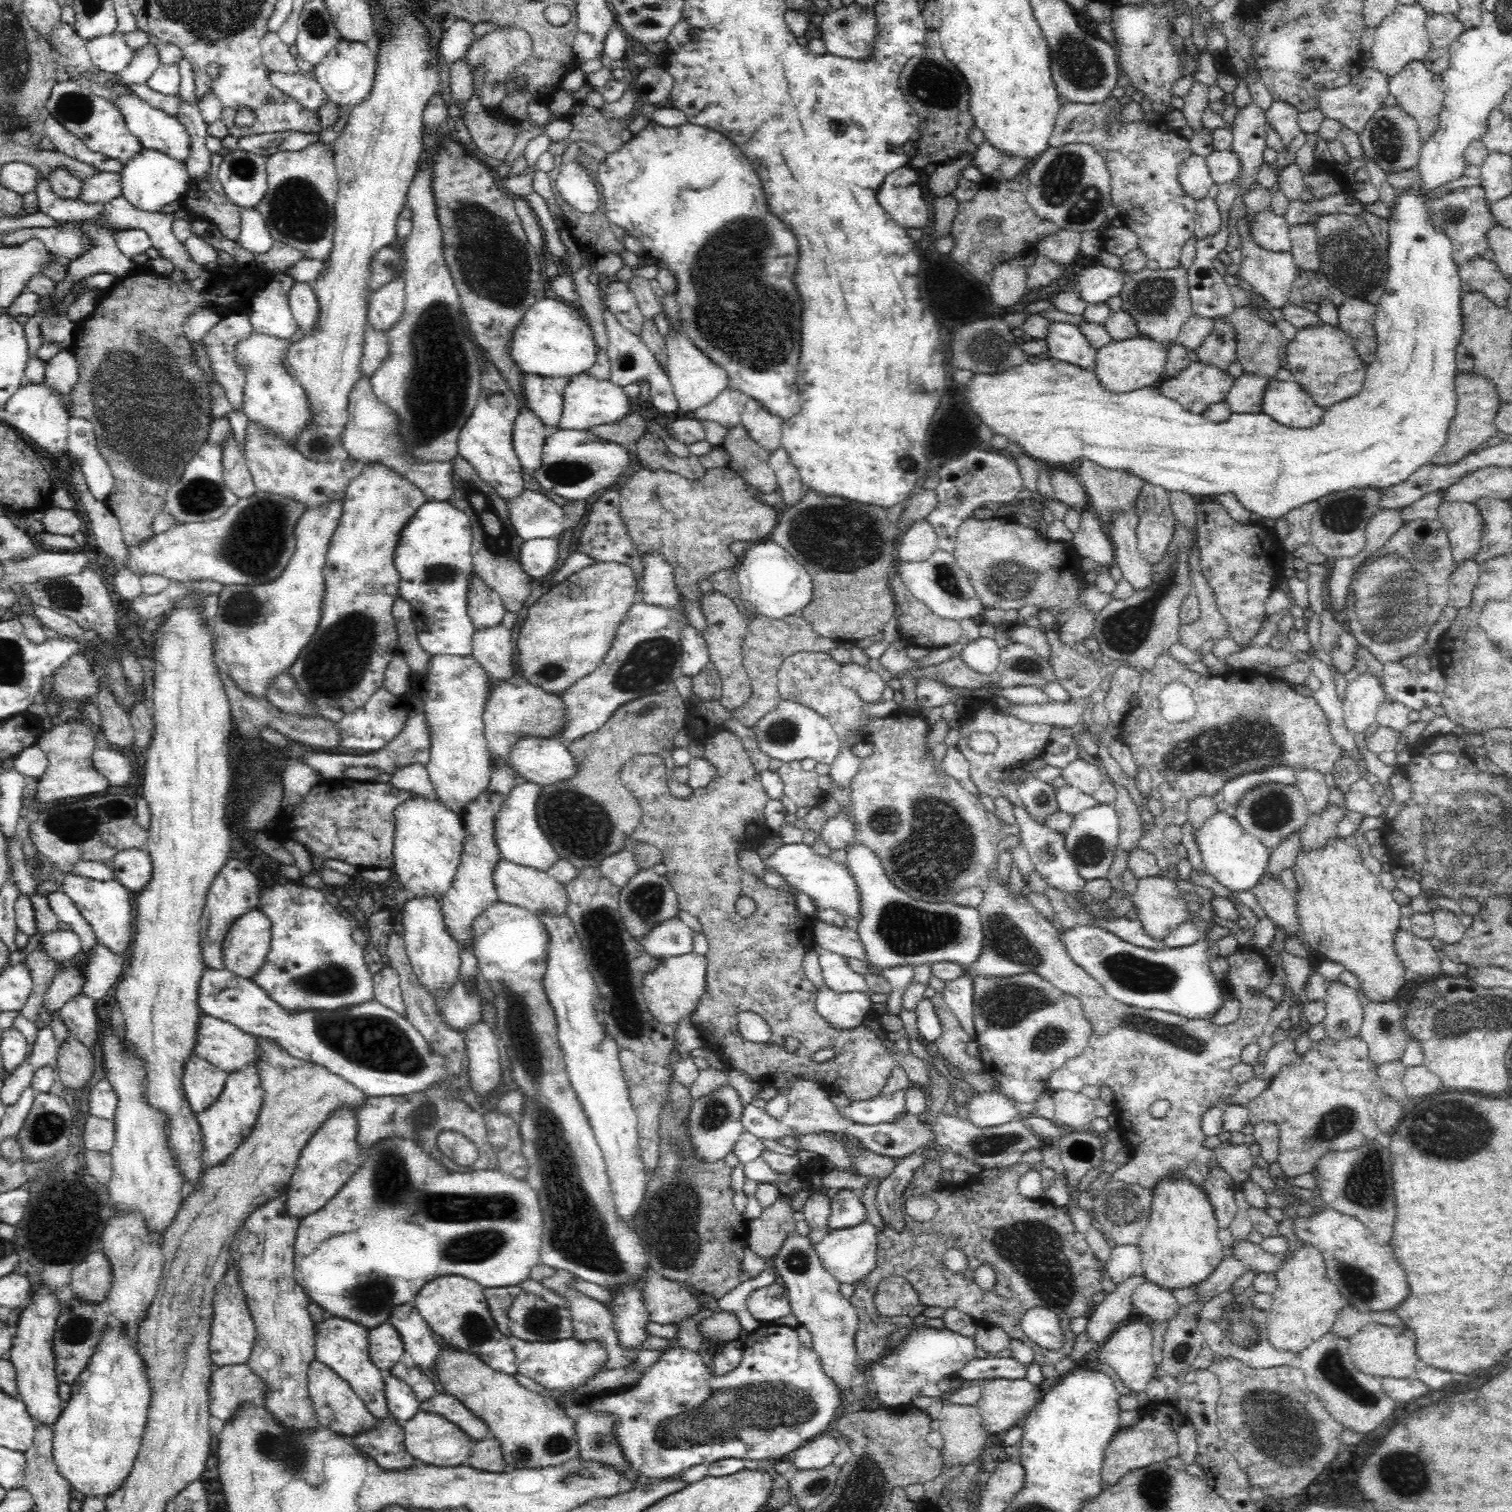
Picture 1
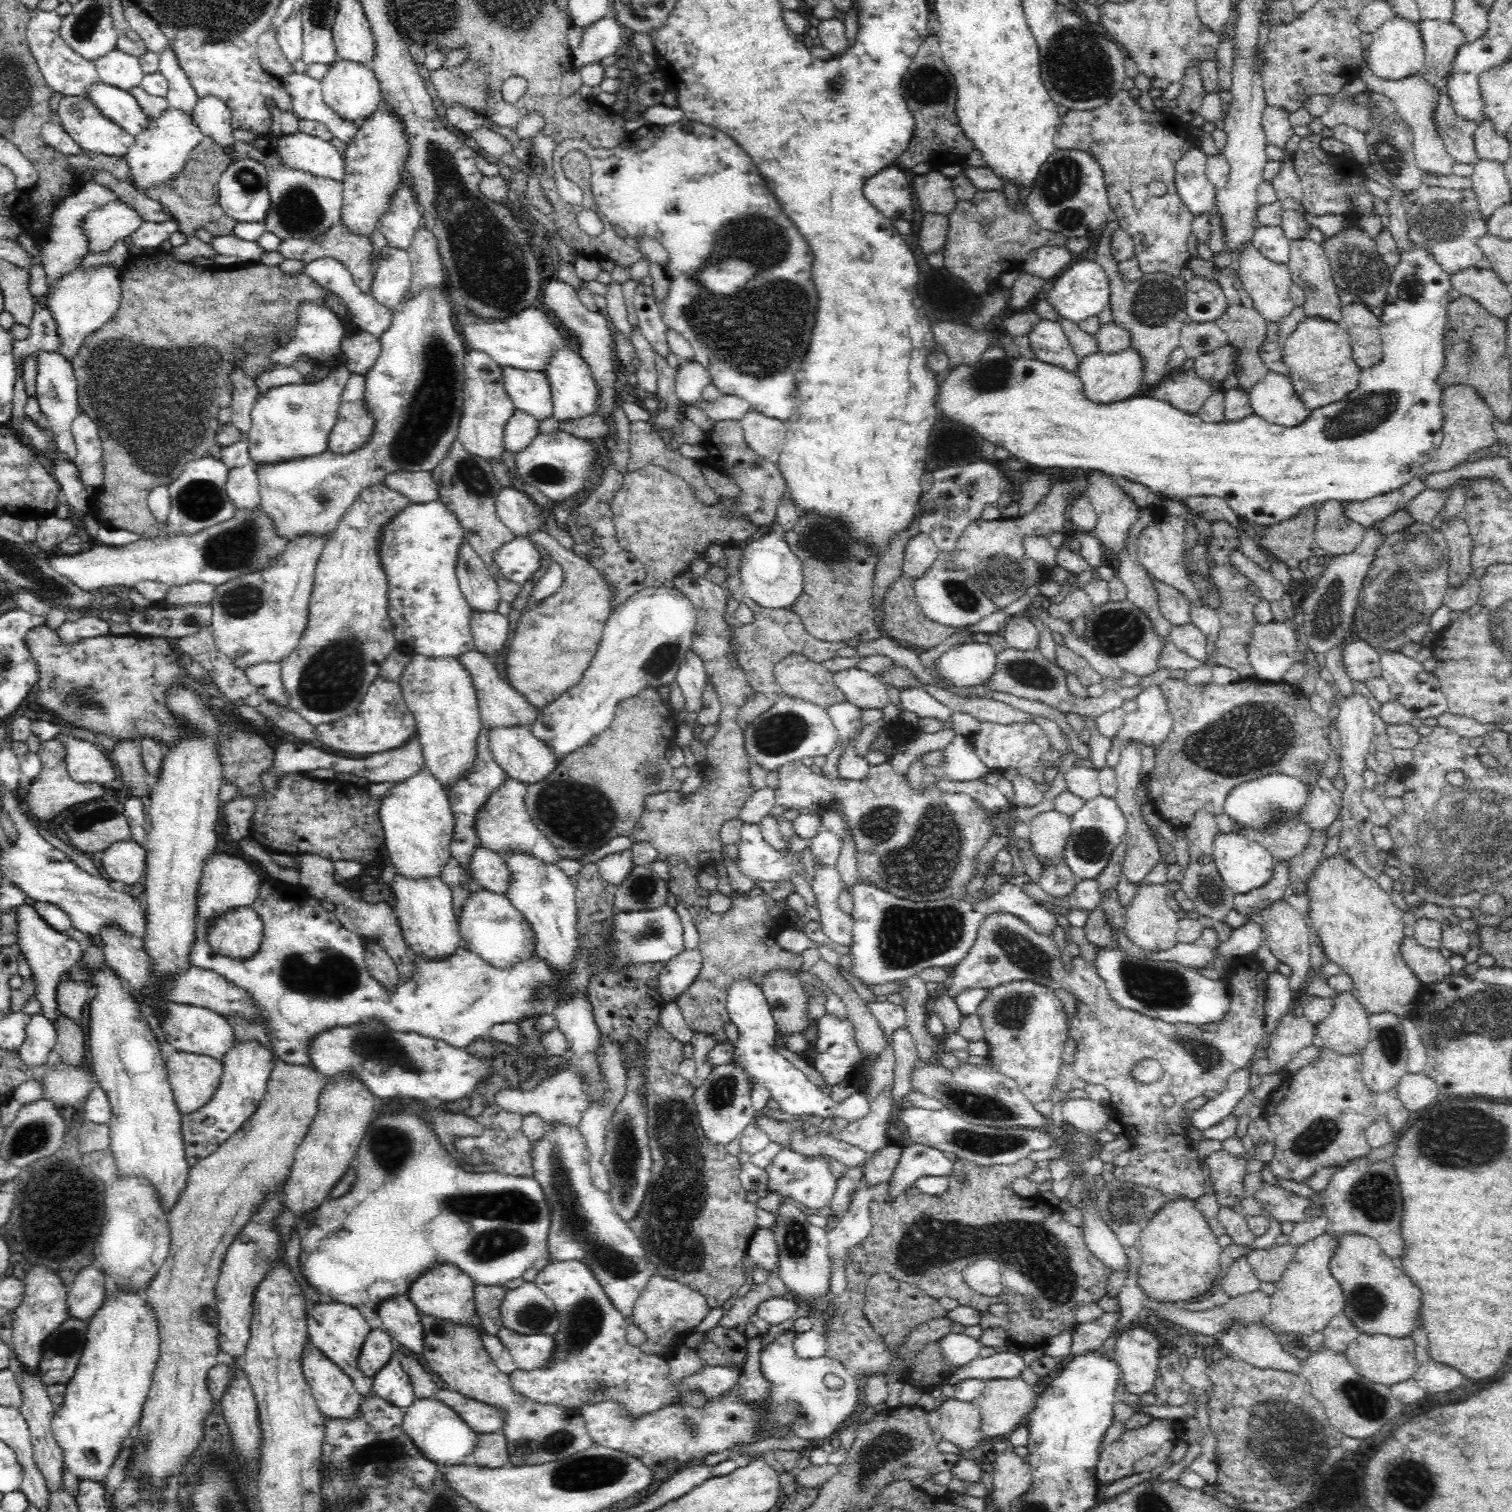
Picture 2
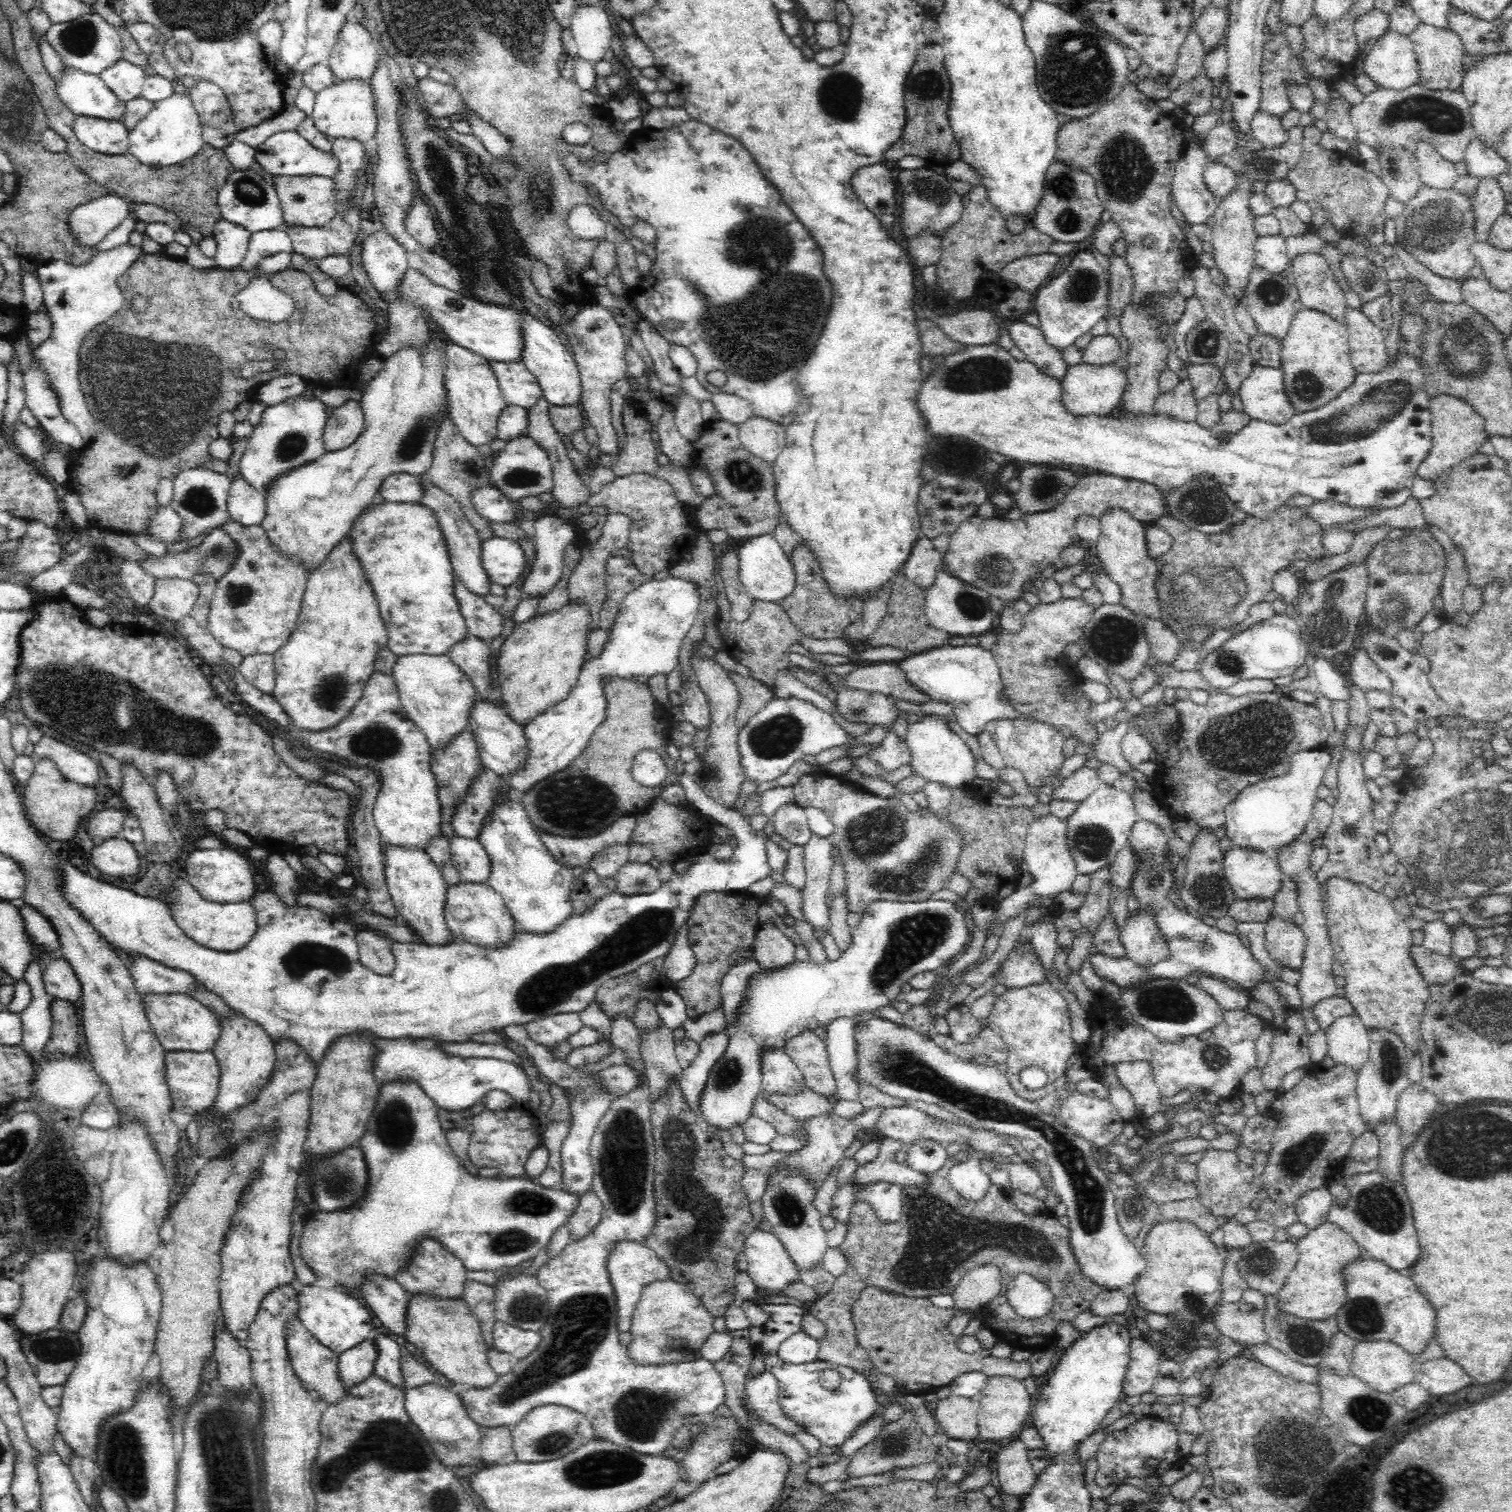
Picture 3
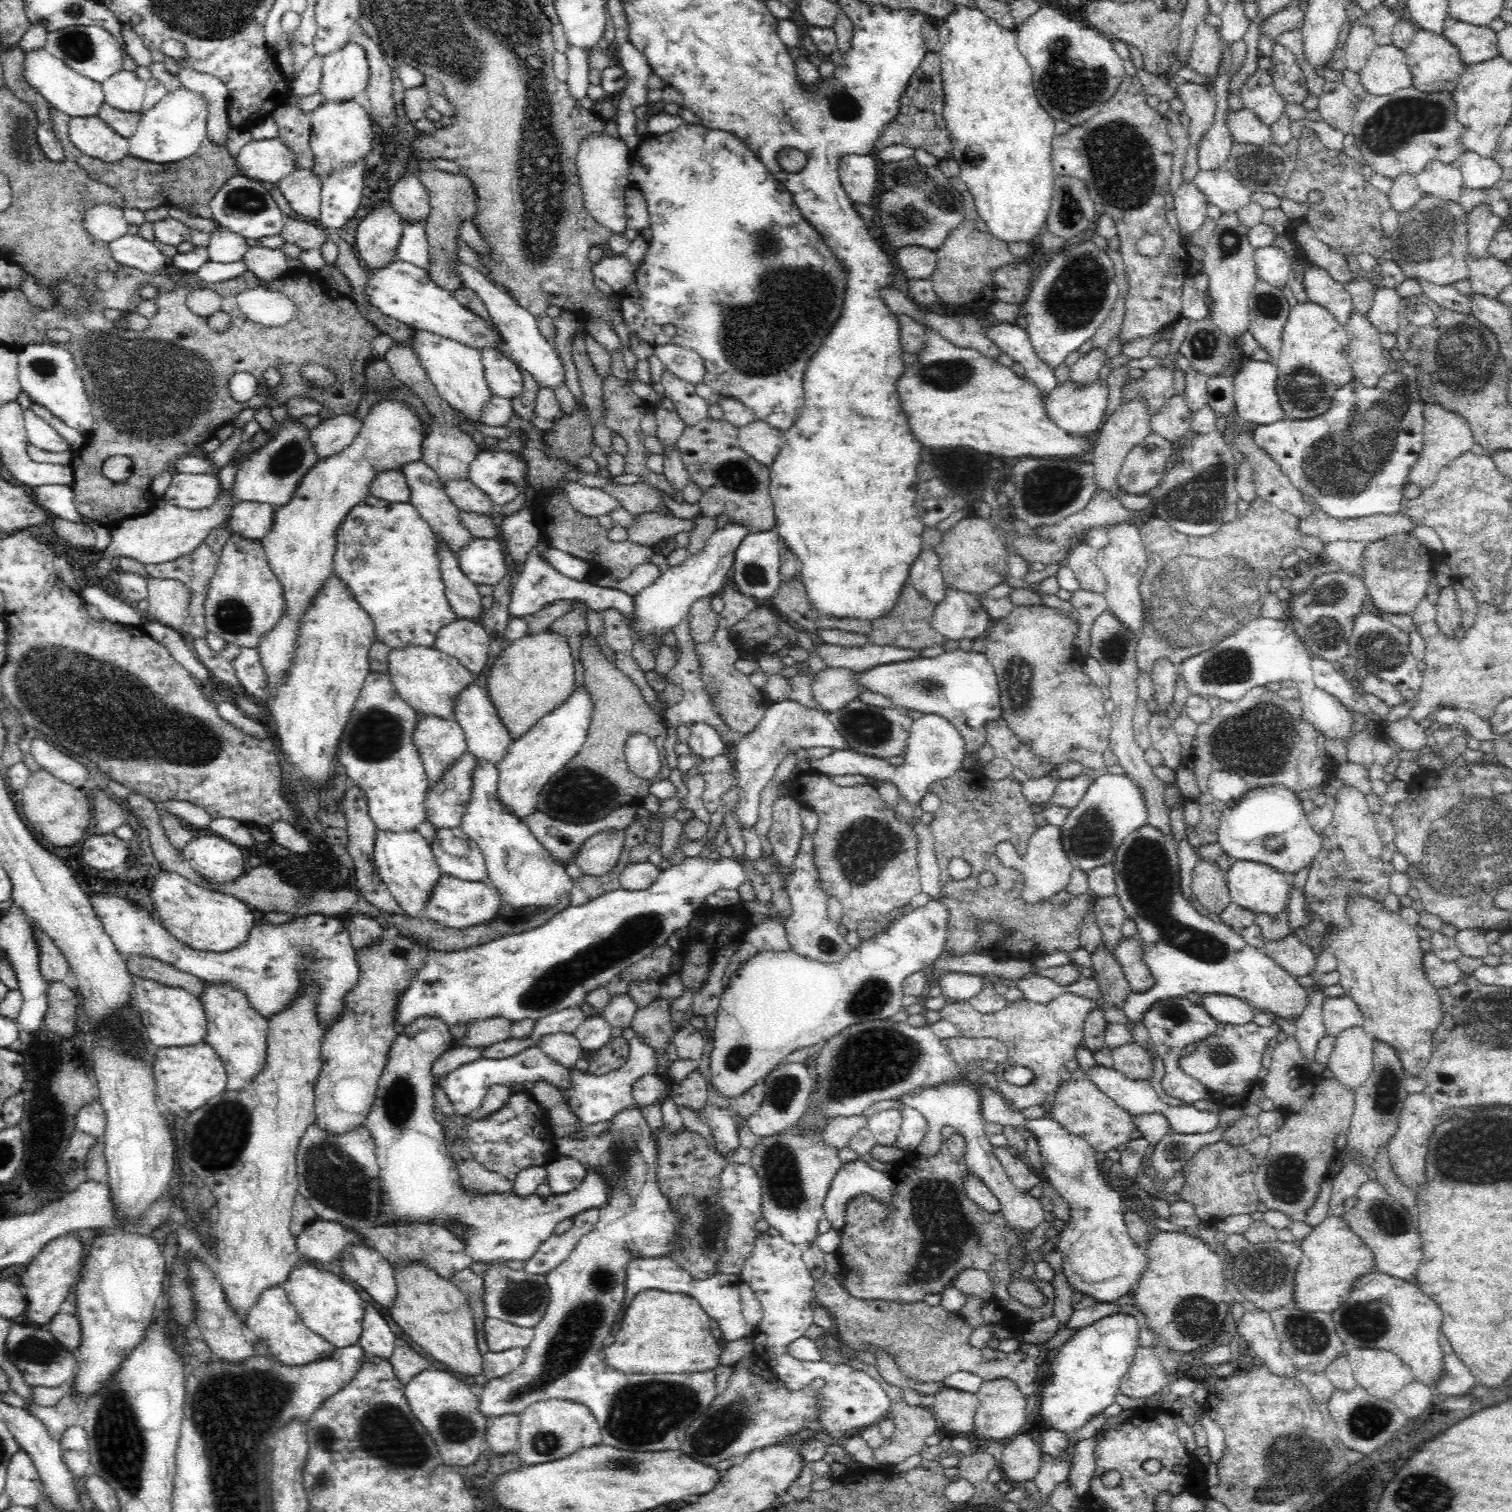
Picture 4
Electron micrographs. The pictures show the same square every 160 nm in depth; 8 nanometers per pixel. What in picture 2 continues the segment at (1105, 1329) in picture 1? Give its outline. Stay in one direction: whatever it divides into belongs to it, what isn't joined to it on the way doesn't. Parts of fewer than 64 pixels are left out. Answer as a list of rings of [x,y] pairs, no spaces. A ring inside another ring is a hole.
[[[1120,1312],[1104,1313],[1099,1320],[1078,1325],[1076,1332],[1074,1332],[1074,1328],[1072,1328],[1072,1330],[1070,1330],[1072,1345],[1070,1346],[1069,1354],[1076,1356],[1080,1353],[1090,1352],[1093,1349],[1098,1350],[1098,1348],[1114,1334],[1116,1331],[1115,1325],[1120,1319]]]

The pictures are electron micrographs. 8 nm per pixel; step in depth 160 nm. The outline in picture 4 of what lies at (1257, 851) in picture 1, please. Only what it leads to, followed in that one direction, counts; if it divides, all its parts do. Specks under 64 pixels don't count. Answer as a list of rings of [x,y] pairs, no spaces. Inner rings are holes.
[[[1236,861],[1232,862],[1226,878],[1232,903],[1244,908],[1244,911],[1249,911],[1256,917],[1265,915],[1277,920],[1288,910],[1294,876],[1281,874],[1264,864]]]

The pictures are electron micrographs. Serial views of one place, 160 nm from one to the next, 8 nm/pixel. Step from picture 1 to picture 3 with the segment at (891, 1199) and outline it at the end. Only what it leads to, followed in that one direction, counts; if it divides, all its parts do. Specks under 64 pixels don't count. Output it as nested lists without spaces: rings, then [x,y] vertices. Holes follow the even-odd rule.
[[[916,1139],[906,1149],[906,1164],[924,1174],[940,1170],[940,1167],[946,1162],[946,1146],[934,1139]]]

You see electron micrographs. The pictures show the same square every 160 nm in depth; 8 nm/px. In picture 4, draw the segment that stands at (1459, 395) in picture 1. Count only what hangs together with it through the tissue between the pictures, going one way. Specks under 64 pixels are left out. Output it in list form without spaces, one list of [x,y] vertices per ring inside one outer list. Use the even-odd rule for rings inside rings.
[[[1425,404],[1422,413],[1424,416],[1422,448],[1407,476],[1408,483],[1416,485],[1420,490],[1430,488],[1436,482],[1440,470],[1457,456],[1470,451],[1474,444],[1472,433],[1464,419],[1444,411],[1436,404]]]

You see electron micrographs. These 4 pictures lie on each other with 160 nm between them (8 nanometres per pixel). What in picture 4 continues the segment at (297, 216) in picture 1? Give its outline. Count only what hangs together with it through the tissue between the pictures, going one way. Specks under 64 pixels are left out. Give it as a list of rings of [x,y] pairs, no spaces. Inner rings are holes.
[[[296,169],[278,182],[282,196],[292,210],[312,222],[321,215],[321,180],[309,170]]]

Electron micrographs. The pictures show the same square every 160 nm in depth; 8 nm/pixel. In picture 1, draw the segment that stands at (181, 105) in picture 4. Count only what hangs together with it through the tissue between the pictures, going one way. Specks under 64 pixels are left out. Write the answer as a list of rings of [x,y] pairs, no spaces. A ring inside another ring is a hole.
[[[141,148],[136,156],[126,161],[121,170],[122,195],[132,206],[150,212],[161,212],[167,204],[179,200],[191,181],[184,161],[175,160],[170,154],[154,148]]]

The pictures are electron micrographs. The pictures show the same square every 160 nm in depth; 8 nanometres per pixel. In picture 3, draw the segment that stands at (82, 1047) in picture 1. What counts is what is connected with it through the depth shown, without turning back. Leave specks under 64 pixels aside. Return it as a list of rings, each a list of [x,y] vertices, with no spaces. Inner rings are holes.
[[[53,997],[51,1002],[51,1040],[58,1051],[74,1054],[78,1046],[78,1016],[71,1000]]]

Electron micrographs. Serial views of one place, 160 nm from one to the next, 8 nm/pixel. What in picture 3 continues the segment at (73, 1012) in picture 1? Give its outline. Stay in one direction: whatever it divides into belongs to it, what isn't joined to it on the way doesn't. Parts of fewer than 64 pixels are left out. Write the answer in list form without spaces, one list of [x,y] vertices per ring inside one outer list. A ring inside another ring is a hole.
[[[58,954],[43,966],[43,981],[48,994],[75,1003],[81,996],[81,986],[70,964]]]

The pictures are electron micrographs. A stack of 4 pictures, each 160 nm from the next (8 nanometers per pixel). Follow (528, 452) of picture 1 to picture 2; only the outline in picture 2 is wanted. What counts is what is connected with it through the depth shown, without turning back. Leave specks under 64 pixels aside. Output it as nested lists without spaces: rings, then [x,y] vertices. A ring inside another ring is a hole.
[[[516,409],[504,426],[503,445],[505,450],[516,452],[527,447],[537,435],[537,430],[537,420],[530,414]]]

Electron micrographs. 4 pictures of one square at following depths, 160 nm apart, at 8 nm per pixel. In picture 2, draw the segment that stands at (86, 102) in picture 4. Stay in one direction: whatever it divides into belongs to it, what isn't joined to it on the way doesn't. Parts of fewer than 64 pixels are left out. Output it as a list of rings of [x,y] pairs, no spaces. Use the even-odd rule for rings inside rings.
[[[90,83],[80,95],[102,116],[119,124],[132,136],[136,136],[152,120],[140,112],[136,99],[129,92],[108,84]]]

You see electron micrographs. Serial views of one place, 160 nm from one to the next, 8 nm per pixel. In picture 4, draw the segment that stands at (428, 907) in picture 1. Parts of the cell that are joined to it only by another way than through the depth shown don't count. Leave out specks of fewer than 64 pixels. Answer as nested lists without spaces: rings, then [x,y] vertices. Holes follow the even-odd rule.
[[[377,829],[373,856],[376,871],[379,872],[398,905],[404,909],[405,914],[411,917],[424,916],[424,904],[434,884],[442,875],[430,851],[430,842],[426,841],[426,838],[417,830],[393,832],[387,829]]]

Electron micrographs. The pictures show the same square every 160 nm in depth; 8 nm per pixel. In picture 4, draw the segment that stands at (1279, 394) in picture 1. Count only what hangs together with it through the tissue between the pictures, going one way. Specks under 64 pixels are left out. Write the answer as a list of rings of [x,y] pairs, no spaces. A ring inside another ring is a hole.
[[[1246,359],[1235,374],[1235,408],[1243,422],[1272,424],[1284,419],[1276,395],[1277,367],[1273,362]]]

